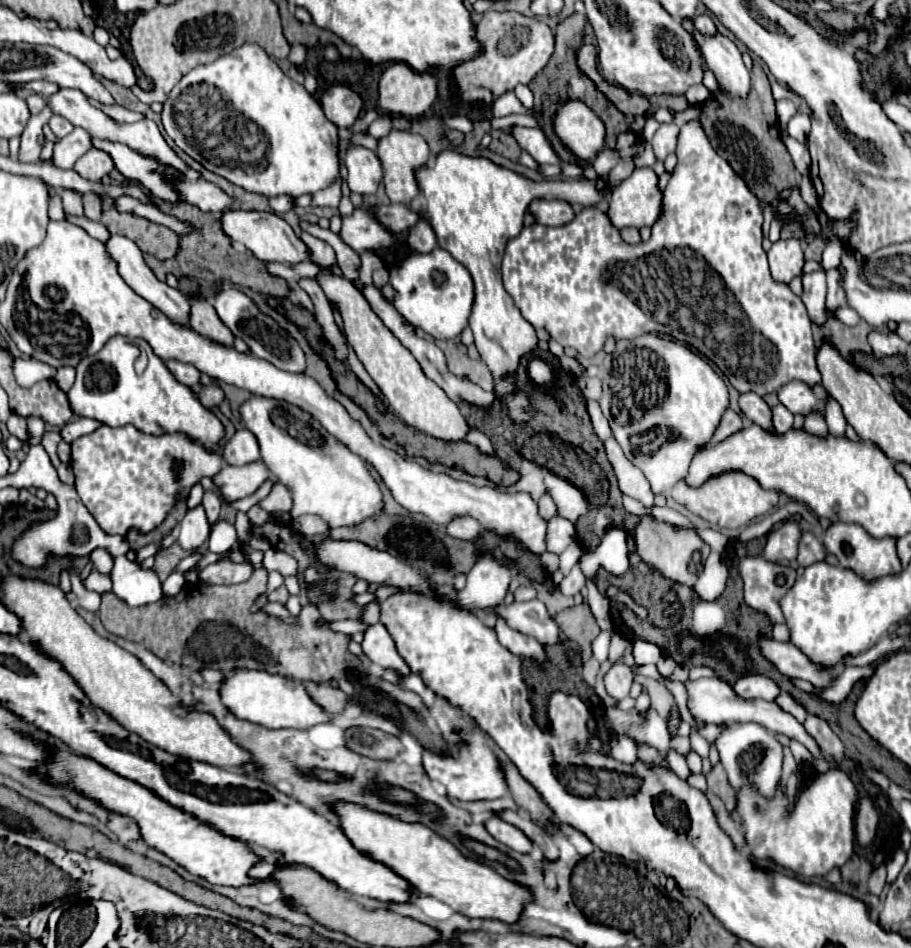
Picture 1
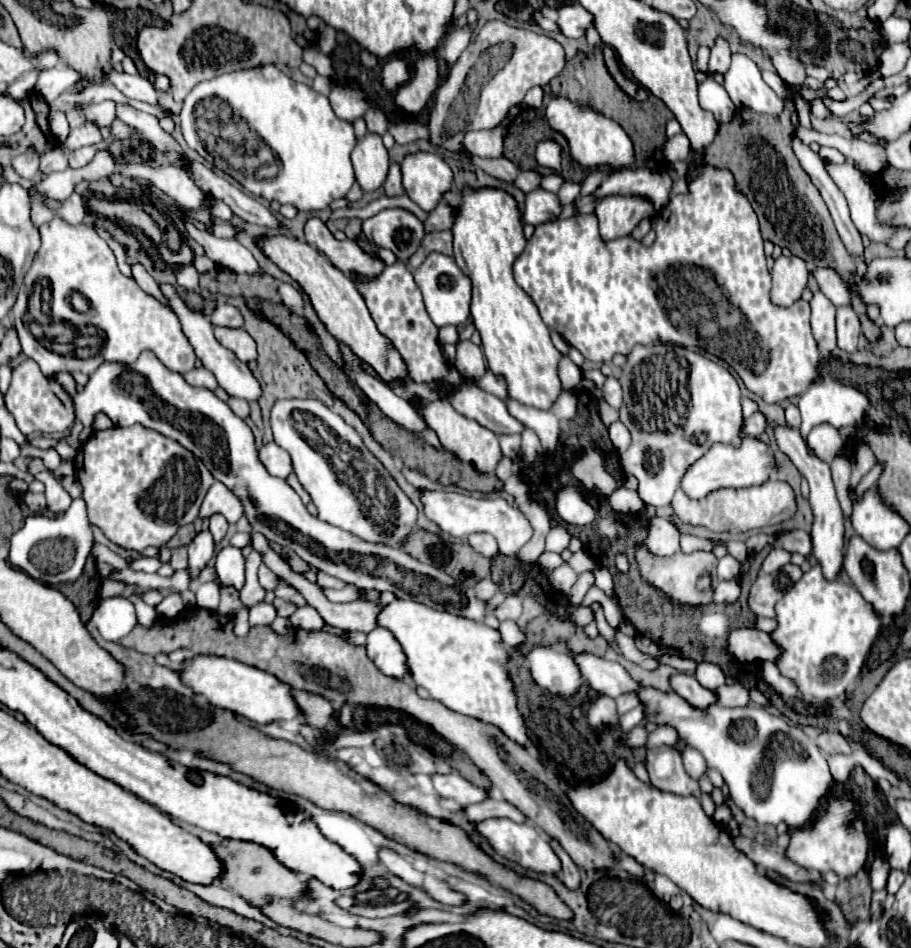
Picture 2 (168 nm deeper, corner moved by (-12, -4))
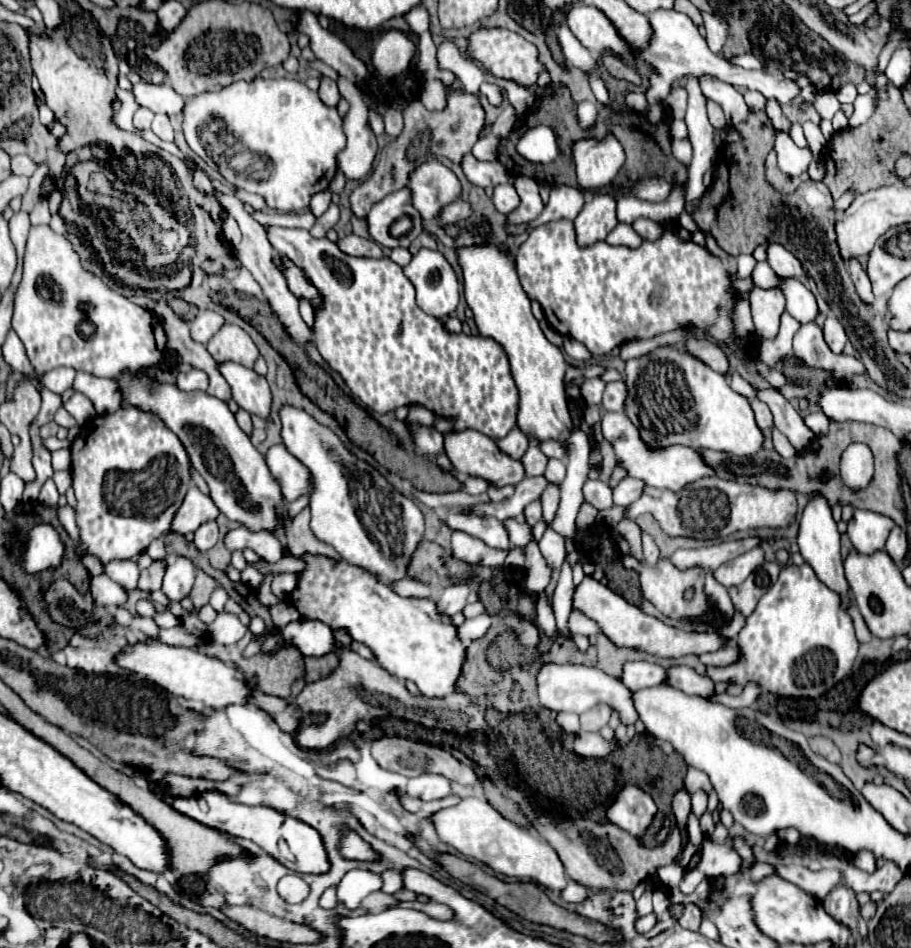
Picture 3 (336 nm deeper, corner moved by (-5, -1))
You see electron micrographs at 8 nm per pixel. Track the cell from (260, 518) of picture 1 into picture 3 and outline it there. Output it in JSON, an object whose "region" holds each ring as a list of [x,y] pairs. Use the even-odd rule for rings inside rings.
{"region":[[[405,577],[403,581],[393,583],[393,589],[399,595],[405,595],[405,597],[425,597],[425,599],[431,599],[431,587],[425,585],[425,583],[413,581],[411,577]]]}

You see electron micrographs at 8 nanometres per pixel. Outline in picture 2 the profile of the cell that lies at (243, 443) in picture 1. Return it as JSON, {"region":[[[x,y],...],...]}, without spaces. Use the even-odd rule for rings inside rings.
{"region":[[[268,442],[258,450],[258,458],[262,460],[264,468],[278,478],[286,478],[292,472],[292,464],[290,464],[290,454],[286,450],[282,450],[276,442]]]}

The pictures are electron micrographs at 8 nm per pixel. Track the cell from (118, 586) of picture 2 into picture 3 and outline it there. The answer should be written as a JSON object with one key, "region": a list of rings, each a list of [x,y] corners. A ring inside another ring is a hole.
{"region":[[[153,561],[147,569],[143,569],[141,579],[139,579],[139,589],[141,591],[157,591],[157,589],[161,589],[165,567],[167,567],[165,561]]]}

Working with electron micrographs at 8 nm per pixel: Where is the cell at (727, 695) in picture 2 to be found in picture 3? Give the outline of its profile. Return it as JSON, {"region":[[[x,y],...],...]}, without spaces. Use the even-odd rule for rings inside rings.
{"region":[[[675,665],[667,667],[667,681],[663,681],[687,695],[699,695],[699,697],[709,697],[713,695],[713,681],[707,679],[705,675],[695,673],[695,669],[687,665]]]}

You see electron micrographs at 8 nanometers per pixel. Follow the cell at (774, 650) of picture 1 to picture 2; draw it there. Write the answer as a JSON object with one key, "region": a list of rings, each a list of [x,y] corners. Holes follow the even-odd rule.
{"region":[[[758,628],[732,630],[728,636],[728,644],[728,652],[740,662],[768,660],[776,664],[782,658],[782,648],[778,648],[778,644],[770,640],[768,632],[762,632]]]}

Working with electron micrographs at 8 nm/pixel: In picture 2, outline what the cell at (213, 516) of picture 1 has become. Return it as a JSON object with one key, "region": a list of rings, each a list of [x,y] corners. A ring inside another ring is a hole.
{"region":[[[218,514],[210,516],[210,532],[214,536],[214,542],[218,544],[224,538],[224,534],[228,532],[228,520],[224,516],[218,516]]]}

